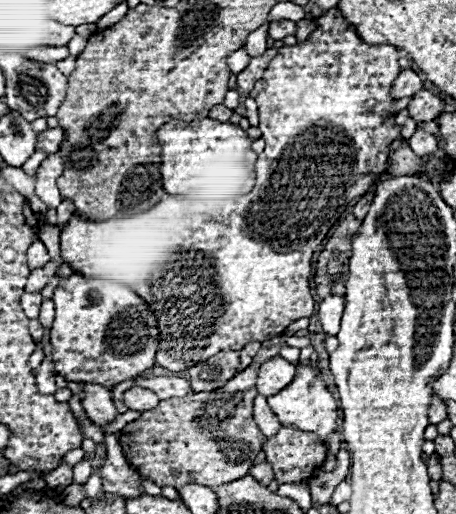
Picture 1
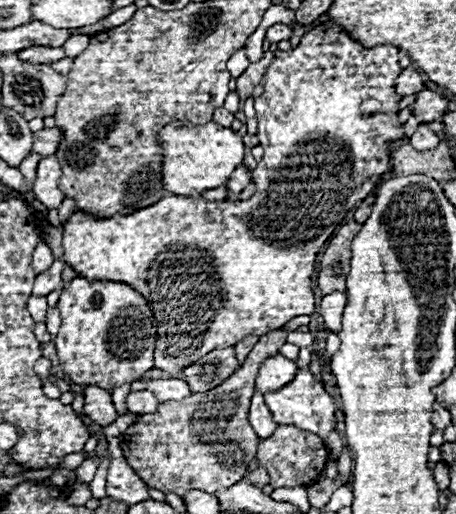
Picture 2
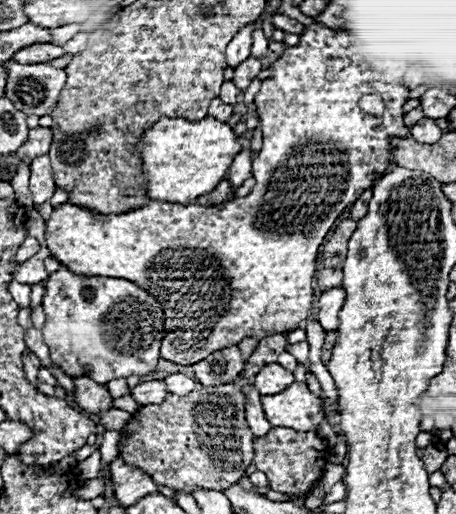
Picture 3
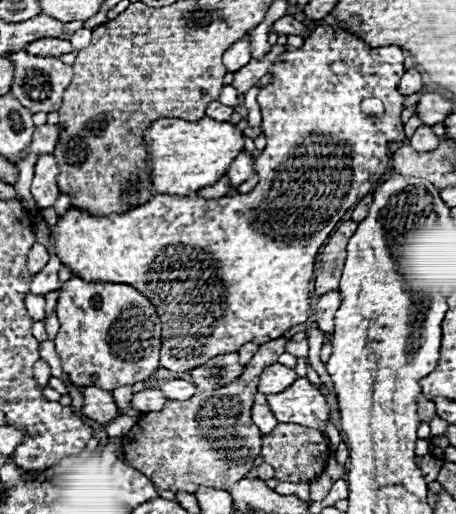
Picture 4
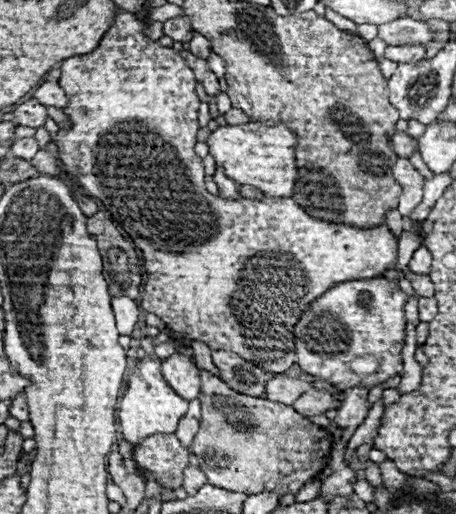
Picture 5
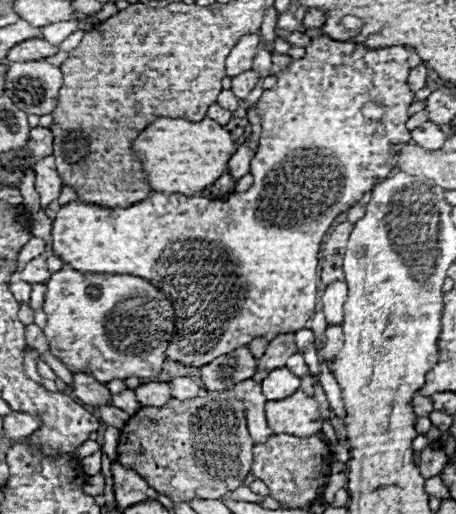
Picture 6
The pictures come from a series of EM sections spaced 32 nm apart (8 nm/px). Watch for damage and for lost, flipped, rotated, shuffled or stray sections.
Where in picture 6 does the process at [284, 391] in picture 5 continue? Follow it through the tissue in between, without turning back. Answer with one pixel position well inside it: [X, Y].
[183, 389]

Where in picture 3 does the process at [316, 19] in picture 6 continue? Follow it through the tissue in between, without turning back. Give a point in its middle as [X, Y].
[314, 6]

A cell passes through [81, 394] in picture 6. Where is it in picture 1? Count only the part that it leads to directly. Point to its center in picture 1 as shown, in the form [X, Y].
[100, 408]

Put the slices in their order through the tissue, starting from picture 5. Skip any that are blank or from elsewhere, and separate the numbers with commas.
5, 1, 2, 4, 3, 6

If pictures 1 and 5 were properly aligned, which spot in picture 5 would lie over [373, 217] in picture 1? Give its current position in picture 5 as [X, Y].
[74, 215]

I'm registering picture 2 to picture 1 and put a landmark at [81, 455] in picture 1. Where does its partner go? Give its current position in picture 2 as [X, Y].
[84, 457]

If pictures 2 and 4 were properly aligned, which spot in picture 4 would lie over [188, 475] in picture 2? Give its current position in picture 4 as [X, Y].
[195, 470]

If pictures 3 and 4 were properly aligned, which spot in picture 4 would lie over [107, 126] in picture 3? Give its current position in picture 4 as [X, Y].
[108, 123]

